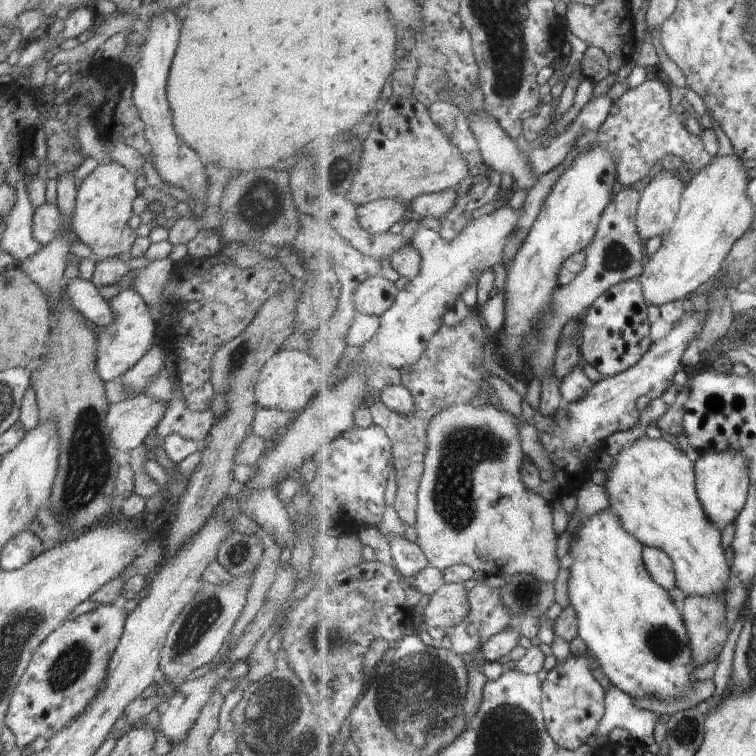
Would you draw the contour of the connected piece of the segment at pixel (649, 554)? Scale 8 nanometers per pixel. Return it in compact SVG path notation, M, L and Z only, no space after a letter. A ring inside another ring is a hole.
M645 546L644 560L646 568L652 574L652 578L662 584L668 590L678 587L678 574L676 574L676 562L674 558L662 549Z

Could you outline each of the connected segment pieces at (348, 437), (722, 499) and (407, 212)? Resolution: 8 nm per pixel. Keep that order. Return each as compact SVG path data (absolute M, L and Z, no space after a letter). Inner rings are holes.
M374 424L370 428L353 428L335 439L331 444L322 445L320 451L314 453L316 464L316 480L334 480L336 484L336 508L340 508L340 498L346 496L348 502L342 502L350 520L368 522L368 526L380 527L386 514L386 487L392 468L397 470L395 445L388 432Z
M738 452L703 453L696 462L702 504L710 516L710 520L723 532L726 526L734 526L737 523L744 508L747 507L752 484L750 464L746 462L744 454L738 454Z
M396 198L380 199L358 209L359 223L372 234L391 232L392 226L411 216L411 209Z

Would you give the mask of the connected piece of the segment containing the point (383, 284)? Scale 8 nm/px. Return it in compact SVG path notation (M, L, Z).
M384 275L366 280L356 290L358 313L382 318L396 304L399 292L395 282L388 280Z

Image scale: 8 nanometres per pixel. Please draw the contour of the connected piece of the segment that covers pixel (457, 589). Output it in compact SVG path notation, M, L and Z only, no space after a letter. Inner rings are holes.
M464 583L446 584L442 590L431 596L424 614L426 623L444 631L462 624L472 612L469 594Z

